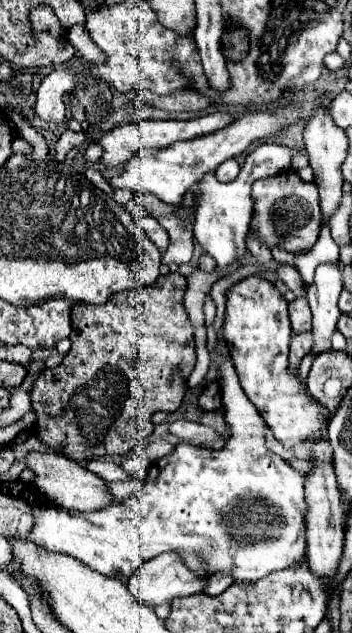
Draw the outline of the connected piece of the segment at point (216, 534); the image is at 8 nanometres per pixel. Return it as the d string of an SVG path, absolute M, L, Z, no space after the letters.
M229 352L223 354L223 362L219 366L219 384L223 396L223 412L225 424L229 428L229 438L221 450L211 450L195 444L181 442L175 450L159 460L155 460L149 470L143 486L131 496L121 500L119 504L107 506L97 512L77 512L71 514L59 508L55 502L49 506L35 506L35 528L27 536L41 548L69 554L91 570L119 578L127 584L133 572L147 560L175 552L189 570L211 572L205 580L203 594L217 596L235 582L257 582L267 574L287 570L291 566L299 566L307 558L307 540L305 540L305 480L307 474L295 470L287 460L273 454L265 446L265 430L267 424L257 412L257 408L245 396L235 366L231 362Z

